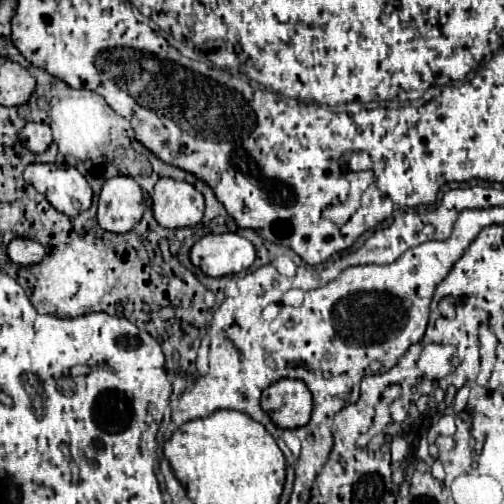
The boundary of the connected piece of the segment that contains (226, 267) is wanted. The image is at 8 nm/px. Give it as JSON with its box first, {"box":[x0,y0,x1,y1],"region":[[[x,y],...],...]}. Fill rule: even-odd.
{"box":[190,232,256,276],"region":[[[234,232],[208,234],[192,246],[190,260],[208,276],[238,274],[252,266],[256,248],[250,240]]]}

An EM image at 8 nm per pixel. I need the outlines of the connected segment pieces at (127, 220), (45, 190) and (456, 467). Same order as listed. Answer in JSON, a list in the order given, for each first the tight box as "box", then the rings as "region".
[{"box":[98,176,144,232],"region":[[[130,176],[106,180],[98,200],[98,222],[108,232],[130,232],[144,214],[144,196],[138,182]]]},{"box":[24,164,92,216],"region":[[[28,164],[24,180],[44,194],[62,214],[76,216],[92,204],[92,188],[88,180],[72,166],[60,168],[56,164]]]},{"box":[436,422,472,482],"region":[[[458,422],[458,430],[452,436],[440,436],[436,440],[440,448],[440,462],[446,468],[446,478],[452,482],[456,476],[472,470],[472,448],[470,448],[470,426]]]}]

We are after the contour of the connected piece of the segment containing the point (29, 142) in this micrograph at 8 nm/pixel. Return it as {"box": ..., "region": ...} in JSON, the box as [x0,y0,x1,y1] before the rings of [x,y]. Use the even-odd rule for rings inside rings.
{"box":[20,122,52,152],"region":[[[28,122],[24,126],[24,130],[20,132],[20,142],[22,146],[26,146],[32,152],[44,152],[50,142],[52,142],[52,130],[46,124],[36,124],[36,122]]]}

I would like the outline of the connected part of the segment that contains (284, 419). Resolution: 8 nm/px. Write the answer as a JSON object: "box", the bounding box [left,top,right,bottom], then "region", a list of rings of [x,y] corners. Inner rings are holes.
{"box":[262,378,312,430],"region":[[[282,378],[262,392],[262,410],[282,430],[304,426],[312,414],[312,394],[302,380]]]}

